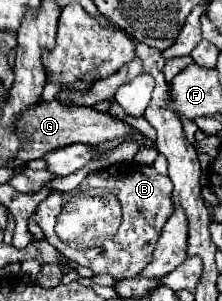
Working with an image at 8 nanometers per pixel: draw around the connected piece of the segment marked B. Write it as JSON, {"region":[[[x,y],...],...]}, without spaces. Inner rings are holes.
{"region":[[[115,164],[107,166],[103,170],[97,170],[89,174],[83,180],[83,186],[101,186],[109,192],[115,192],[123,206],[123,222],[119,226],[119,232],[107,240],[107,244],[101,244],[99,248],[91,248],[91,252],[75,252],[67,248],[67,244],[59,244],[59,236],[55,236],[55,216],[59,216],[61,202],[67,200],[67,192],[51,192],[35,210],[33,220],[43,228],[45,240],[53,244],[65,258],[69,258],[75,264],[91,268],[95,274],[111,274],[113,278],[133,278],[137,276],[153,256],[153,248],[161,236],[163,224],[167,222],[167,216],[173,212],[173,202],[171,202],[171,180],[163,174],[159,174],[153,166],[143,166],[143,164]]]}

